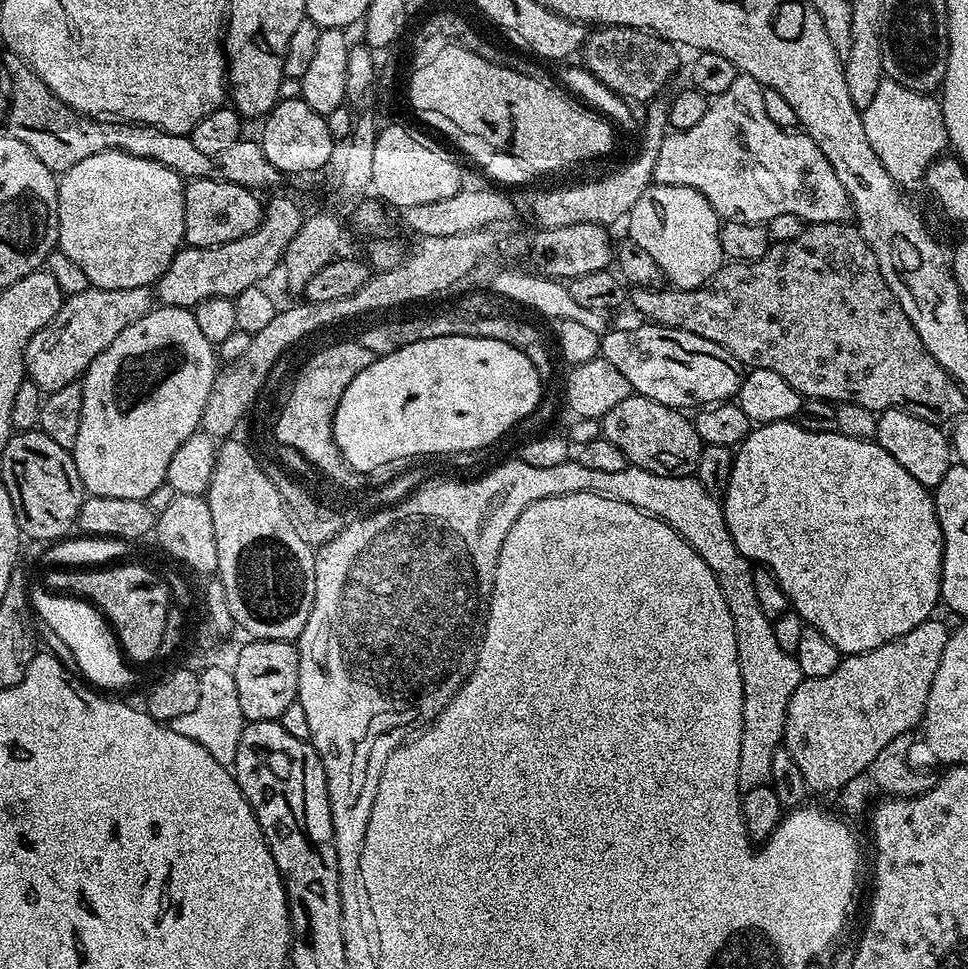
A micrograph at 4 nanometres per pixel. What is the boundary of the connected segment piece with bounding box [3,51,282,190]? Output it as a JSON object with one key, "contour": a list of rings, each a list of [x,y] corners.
{"contour":[[[5,51],[4,68],[8,71],[8,115],[6,117],[7,135],[18,138],[34,154],[38,154],[38,162],[52,172],[63,174],[70,166],[78,166],[85,158],[94,158],[94,154],[103,152],[125,152],[138,158],[150,158],[154,162],[162,162],[170,170],[174,170],[185,181],[213,180],[214,182],[230,182],[249,190],[260,188],[276,188],[282,180],[281,172],[268,161],[259,139],[242,138],[229,146],[227,150],[217,150],[214,154],[202,154],[197,150],[191,135],[179,136],[170,134],[161,128],[149,124],[133,124],[131,122],[113,122],[108,118],[93,118],[83,112],[75,112],[22,58],[13,52]]]}

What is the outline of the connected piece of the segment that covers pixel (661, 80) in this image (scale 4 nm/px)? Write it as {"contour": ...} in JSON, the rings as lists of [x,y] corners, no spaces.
{"contour":[[[600,26],[587,33],[578,56],[586,71],[620,97],[632,102],[648,102],[659,97],[663,93],[660,91],[671,82],[680,64],[680,56],[676,52],[679,52],[677,45],[671,40],[664,40],[643,28]]]}

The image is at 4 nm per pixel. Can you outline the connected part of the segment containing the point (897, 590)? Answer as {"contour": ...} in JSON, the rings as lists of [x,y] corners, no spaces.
{"contour":[[[790,420],[762,424],[753,427],[747,438],[735,449],[732,458],[732,474],[728,489],[722,497],[722,507],[726,526],[730,530],[730,538],[734,538],[734,546],[751,560],[753,565],[763,566],[774,574],[778,586],[786,594],[791,611],[797,612],[804,619],[805,625],[816,628],[842,654],[859,654],[869,652],[899,636],[905,636],[914,626],[929,619],[932,612],[941,603],[940,579],[944,565],[944,535],[936,517],[936,501],[933,493],[921,486],[914,474],[902,470],[882,446],[871,440],[855,440],[843,436],[841,432],[812,433],[800,423]]]}

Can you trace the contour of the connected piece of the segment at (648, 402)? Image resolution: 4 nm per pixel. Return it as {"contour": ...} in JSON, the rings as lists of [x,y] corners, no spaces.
{"contour":[[[633,394],[612,407],[599,421],[598,428],[603,438],[622,450],[631,467],[663,476],[690,476],[696,471],[705,443],[695,423],[684,416],[687,415],[681,409],[662,406],[650,398]]]}

